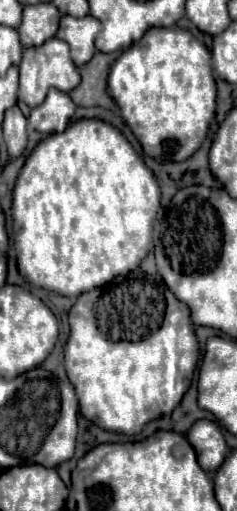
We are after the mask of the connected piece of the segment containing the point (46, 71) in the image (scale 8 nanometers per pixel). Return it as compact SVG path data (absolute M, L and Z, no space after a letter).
M50 39L46 45L40 45L38 49L24 49L22 63L20 63L20 89L18 99L24 101L28 107L36 107L44 101L50 87L56 87L58 91L72 91L80 83L80 73L76 65L70 59L70 47L66 41Z

